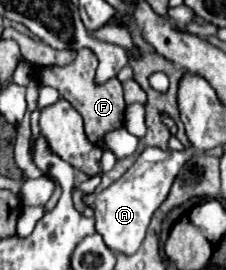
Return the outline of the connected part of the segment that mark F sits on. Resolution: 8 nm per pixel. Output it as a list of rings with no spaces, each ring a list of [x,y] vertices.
[[[80,49],[76,53],[76,59],[72,63],[68,63],[64,67],[56,67],[56,65],[54,67],[44,67],[44,69],[40,69],[36,73],[36,79],[38,79],[40,85],[52,85],[52,87],[56,87],[60,91],[60,97],[68,99],[76,107],[76,111],[84,119],[84,129],[86,129],[88,139],[94,145],[102,147],[104,145],[102,139],[108,133],[124,127],[126,103],[124,103],[124,87],[122,87],[122,83],[116,77],[112,77],[106,83],[98,85],[96,83],[96,69],[98,69],[96,55],[90,49]]]

